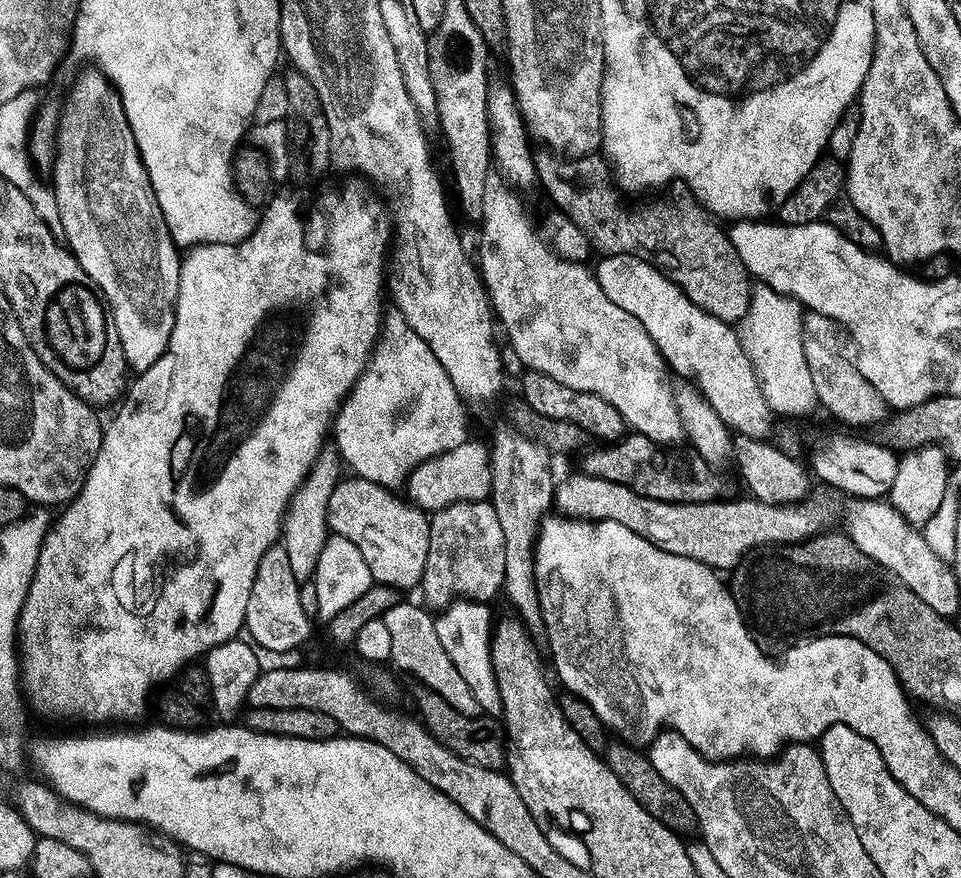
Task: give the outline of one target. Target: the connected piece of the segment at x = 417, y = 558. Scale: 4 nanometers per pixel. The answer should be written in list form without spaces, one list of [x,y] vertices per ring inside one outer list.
[[[359,478],[341,479],[330,494],[328,527],[358,546],[373,581],[385,588],[415,589],[424,577],[432,530],[427,515],[395,491]]]

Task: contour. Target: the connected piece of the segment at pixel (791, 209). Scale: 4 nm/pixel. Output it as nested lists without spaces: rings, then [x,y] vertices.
[[[823,157],[780,204],[776,211],[777,221],[786,225],[830,224],[860,248],[881,251],[884,246],[881,232],[857,208],[848,204],[846,185],[845,165],[831,157]]]

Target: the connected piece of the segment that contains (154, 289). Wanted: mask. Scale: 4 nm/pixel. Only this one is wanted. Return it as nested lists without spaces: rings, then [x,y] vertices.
[[[91,71],[82,73],[73,82],[72,93],[60,116],[60,129],[54,132],[57,204],[62,214],[62,226],[67,229],[67,247],[83,266],[89,281],[108,299],[112,307],[112,323],[122,342],[124,360],[129,369],[141,373],[159,356],[163,356],[167,349],[176,321],[182,256],[179,247],[172,242],[168,224],[158,206],[158,198],[148,180],[148,172],[140,161],[140,151],[136,149],[120,93],[113,89],[112,81],[103,72]]]

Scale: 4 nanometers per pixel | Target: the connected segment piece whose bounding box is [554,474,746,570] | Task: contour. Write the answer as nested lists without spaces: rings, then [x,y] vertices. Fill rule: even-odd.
[[[577,474],[557,483],[554,504],[561,513],[570,514],[573,520],[618,522],[670,554],[697,560],[713,570],[732,570],[744,559],[746,549],[740,541],[740,516],[734,505],[724,503],[671,504],[646,498],[606,478]]]

